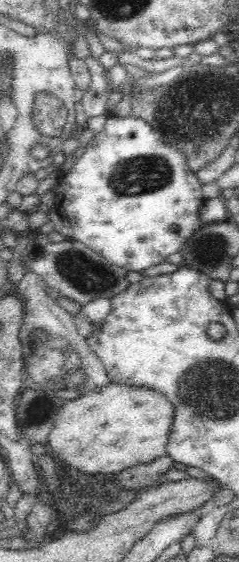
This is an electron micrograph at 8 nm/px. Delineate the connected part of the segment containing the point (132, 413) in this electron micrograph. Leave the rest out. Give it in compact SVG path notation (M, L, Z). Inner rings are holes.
M107 383L105 386L85 391L84 395L80 397L66 400L65 404L59 409L57 418L51 428L48 436L48 442L50 444L51 454L56 455L57 458L61 459L61 463L73 467L78 471L87 474L115 474L126 470L127 468L132 468L137 464L146 464L150 461L156 460L159 456L164 456L166 454L166 444L171 432L171 424L173 424L173 405L168 402L167 397L161 394L159 391L154 391L153 389L147 387L133 387L133 385L125 385L123 383Z

